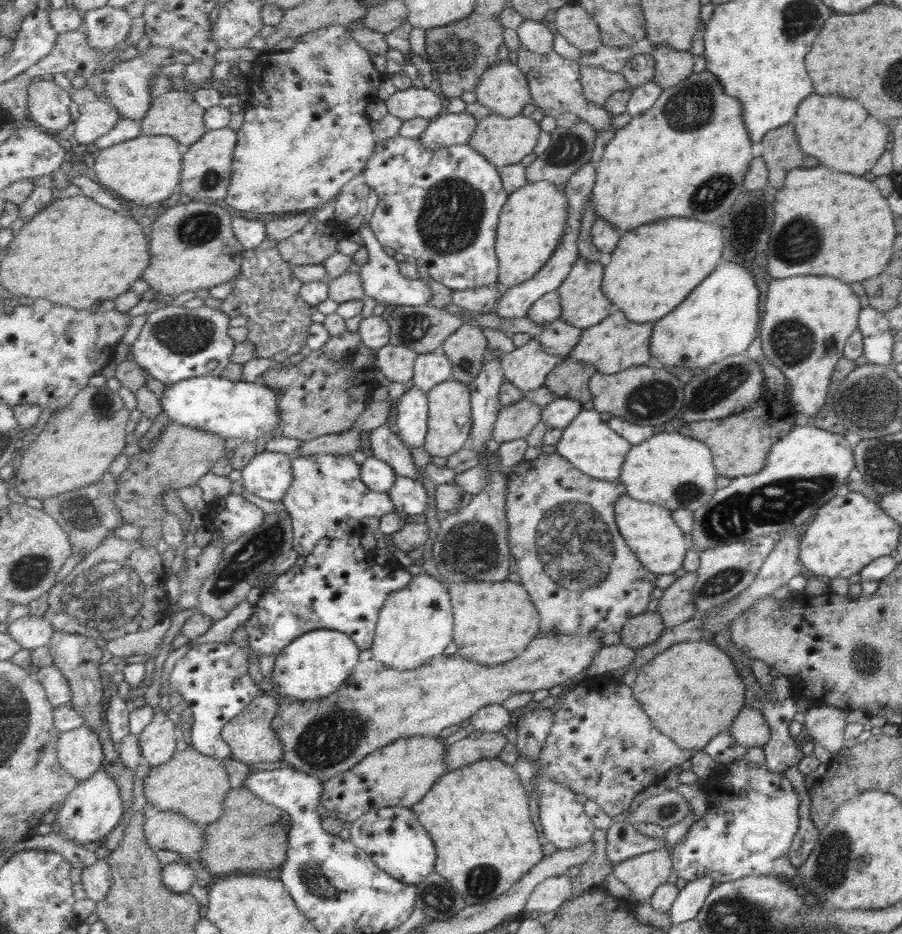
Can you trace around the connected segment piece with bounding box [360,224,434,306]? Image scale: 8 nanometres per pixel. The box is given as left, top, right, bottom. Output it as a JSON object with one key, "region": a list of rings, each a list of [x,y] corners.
{"region":[[[371,224],[361,227],[360,236],[364,238],[369,251],[369,263],[361,268],[362,281],[364,281],[367,296],[372,296],[378,304],[388,304],[389,306],[422,306],[427,305],[434,298],[434,292],[428,282],[421,279],[410,279],[403,274],[397,257],[390,256],[386,252],[386,248],[376,236]]]}

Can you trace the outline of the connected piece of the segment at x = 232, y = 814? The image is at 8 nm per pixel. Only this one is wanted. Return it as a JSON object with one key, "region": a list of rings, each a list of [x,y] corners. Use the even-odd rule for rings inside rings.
{"region":[[[247,787],[232,789],[225,806],[226,814],[219,821],[207,825],[207,845],[201,852],[201,862],[218,878],[236,875],[237,872],[274,870],[288,860],[291,828],[294,819],[279,806],[260,798]]]}

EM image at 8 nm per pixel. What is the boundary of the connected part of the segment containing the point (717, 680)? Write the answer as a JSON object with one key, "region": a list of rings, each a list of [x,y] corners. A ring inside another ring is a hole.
{"region":[[[709,637],[672,646],[638,673],[639,677],[633,686],[636,698],[640,699],[651,715],[655,726],[686,750],[702,751],[715,736],[728,730],[744,709],[744,682],[738,678],[732,660],[720,648],[711,644]]]}

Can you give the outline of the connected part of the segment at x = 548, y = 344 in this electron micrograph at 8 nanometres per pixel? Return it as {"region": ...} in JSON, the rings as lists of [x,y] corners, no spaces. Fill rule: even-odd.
{"region":[[[560,318],[549,324],[549,327],[536,336],[543,343],[543,349],[556,356],[571,356],[581,342],[585,329],[574,326]]]}

